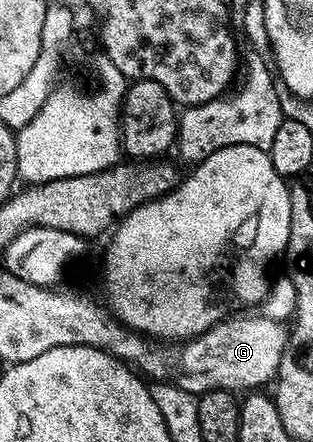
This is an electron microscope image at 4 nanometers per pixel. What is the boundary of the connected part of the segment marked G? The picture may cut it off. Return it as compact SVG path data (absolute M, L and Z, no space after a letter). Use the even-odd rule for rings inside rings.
M261 314L246 315L230 316L183 345L180 372L174 377L179 387L195 396L209 390L250 392L266 383L269 385L277 377L281 356L288 345L289 329L284 322Z

